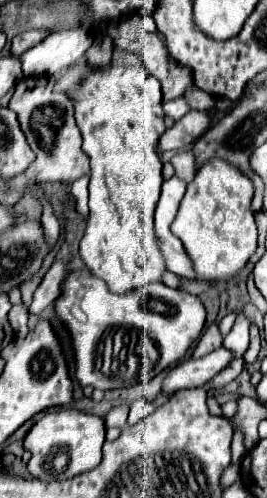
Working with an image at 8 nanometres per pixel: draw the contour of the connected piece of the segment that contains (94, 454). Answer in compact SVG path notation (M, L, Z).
M58 410L46 414L24 438L24 448L32 452L28 470L34 478L44 482L68 480L96 468L102 462L104 444L104 420L94 414L84 414L78 410Z

